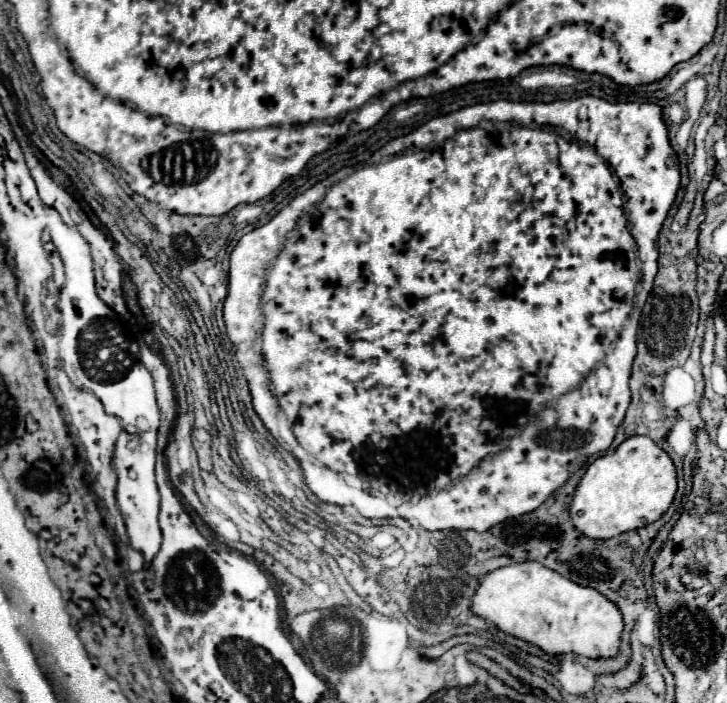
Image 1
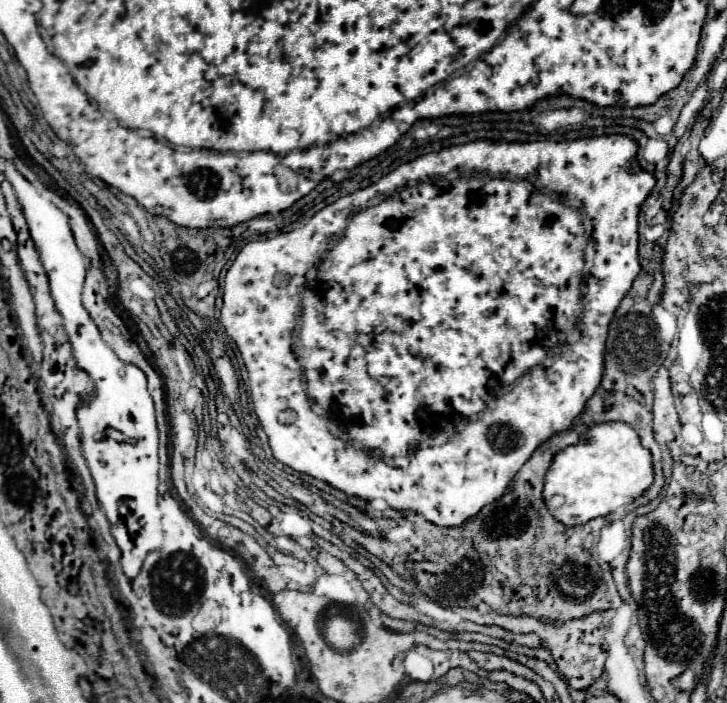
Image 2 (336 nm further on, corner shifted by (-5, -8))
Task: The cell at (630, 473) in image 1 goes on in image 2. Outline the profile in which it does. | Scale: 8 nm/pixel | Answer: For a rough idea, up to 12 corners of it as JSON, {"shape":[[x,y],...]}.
{"shape":[[623,421],[591,425],[545,475],[549,513],[573,527],[653,483]]}

